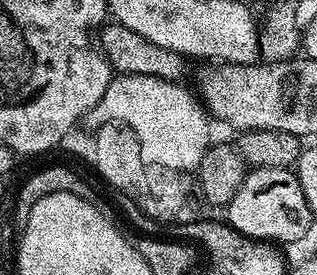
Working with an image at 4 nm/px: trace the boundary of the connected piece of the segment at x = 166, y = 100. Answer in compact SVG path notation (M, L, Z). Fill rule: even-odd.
M121 75L113 78L102 101L88 112L86 123L97 129L104 123L119 123L137 134L142 151L152 158L158 158L166 166L181 166L188 172L195 172L202 157L208 152L208 123L210 116L199 102L192 103L192 95L179 82L146 75Z

